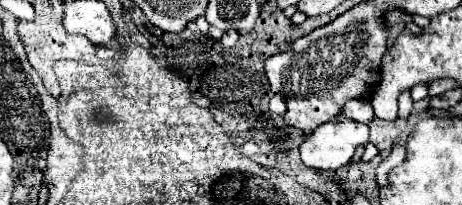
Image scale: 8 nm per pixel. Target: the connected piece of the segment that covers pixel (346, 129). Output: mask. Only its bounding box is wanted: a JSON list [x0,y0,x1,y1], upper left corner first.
[299,114,369,170]

